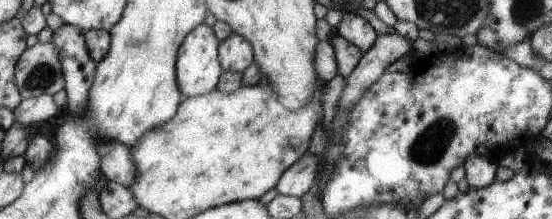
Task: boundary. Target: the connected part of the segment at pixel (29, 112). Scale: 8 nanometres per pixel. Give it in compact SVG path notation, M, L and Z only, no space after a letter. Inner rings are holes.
M52 94L41 95L23 101L16 112L17 123L33 127L39 122L49 122L59 114L59 110L64 110L57 104L55 96Z

